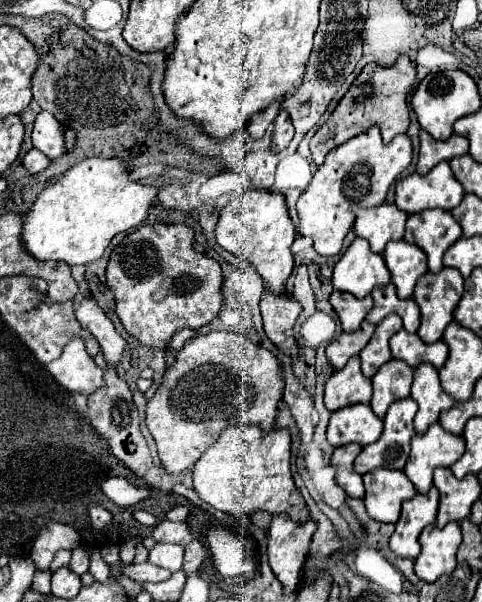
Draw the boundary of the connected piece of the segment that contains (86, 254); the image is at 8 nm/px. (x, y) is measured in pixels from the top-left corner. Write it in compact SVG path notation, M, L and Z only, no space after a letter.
M85 159L49 185L23 215L21 243L39 261L63 261L87 265L97 261L117 233L143 223L157 199L157 187L145 187L127 179L129 167L117 159Z

